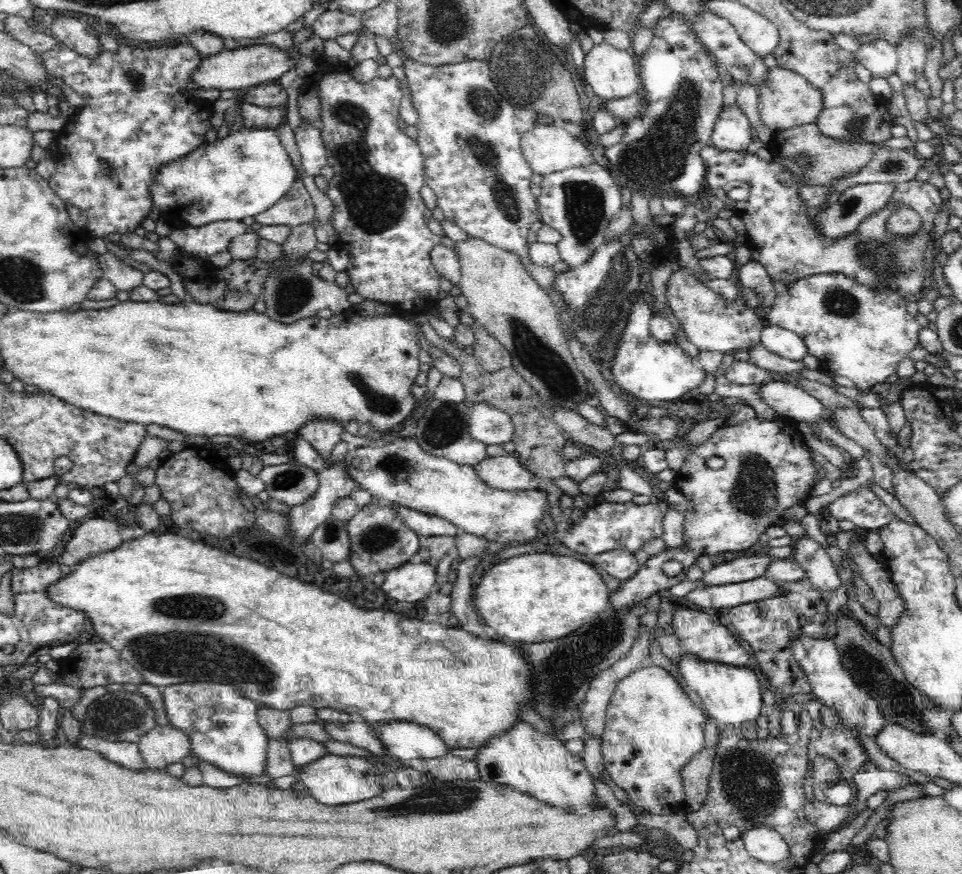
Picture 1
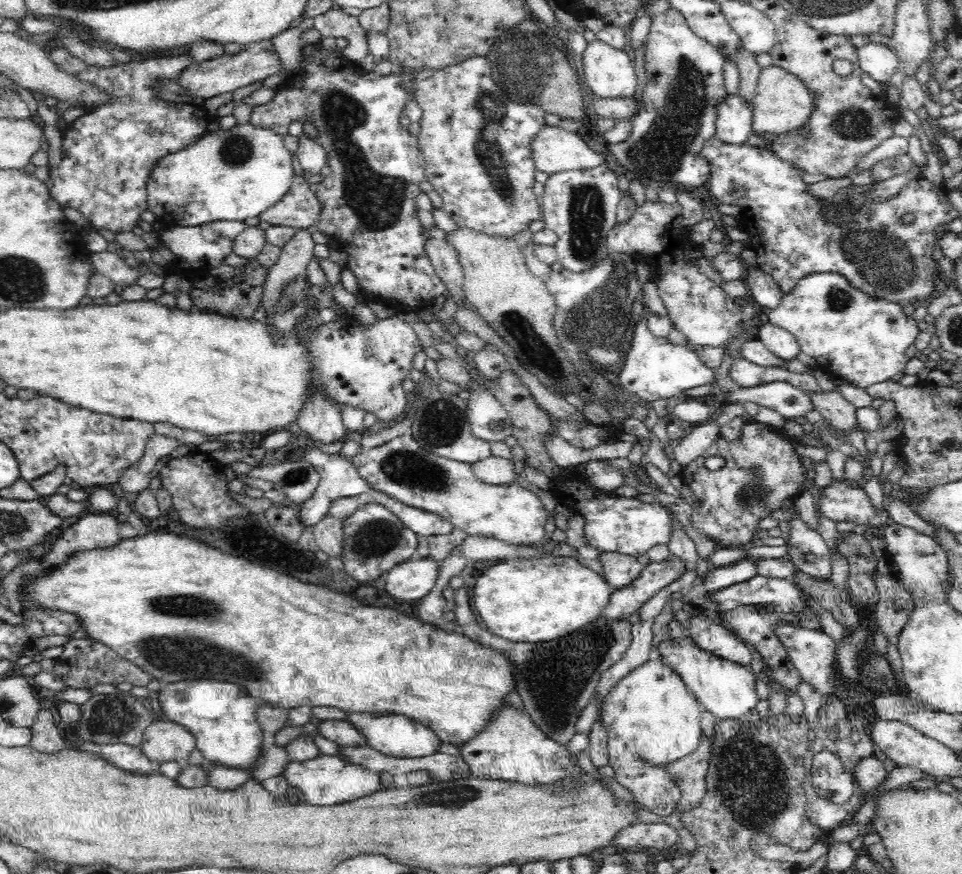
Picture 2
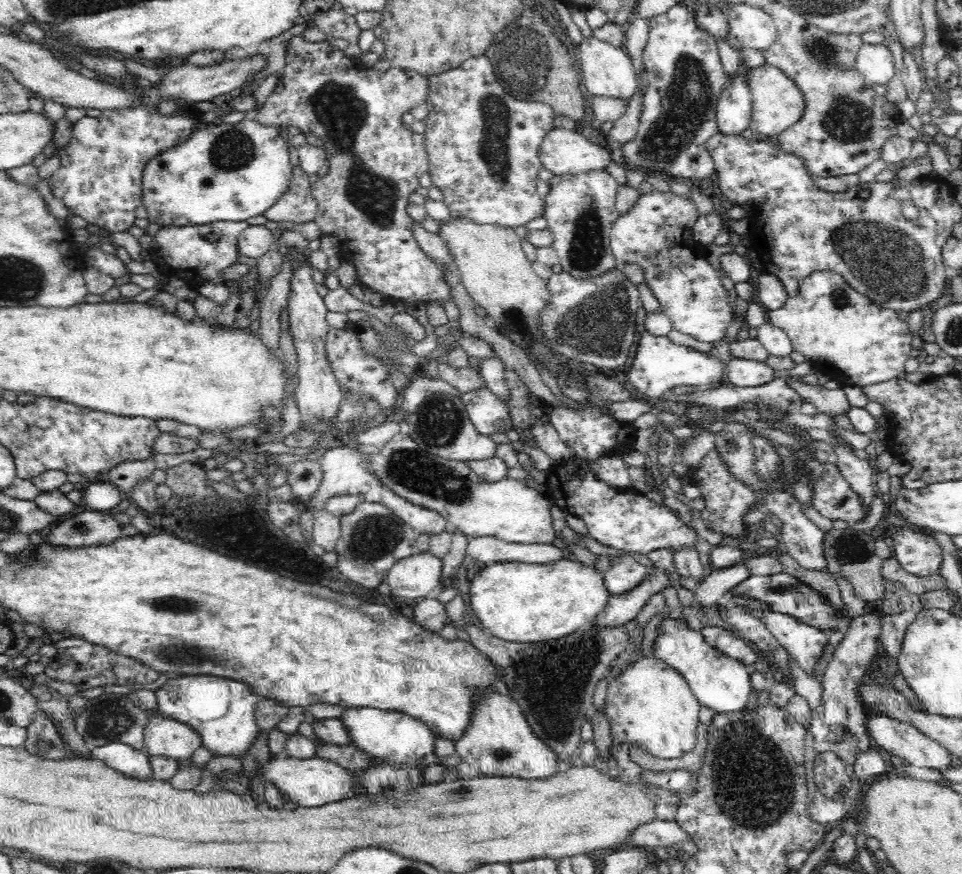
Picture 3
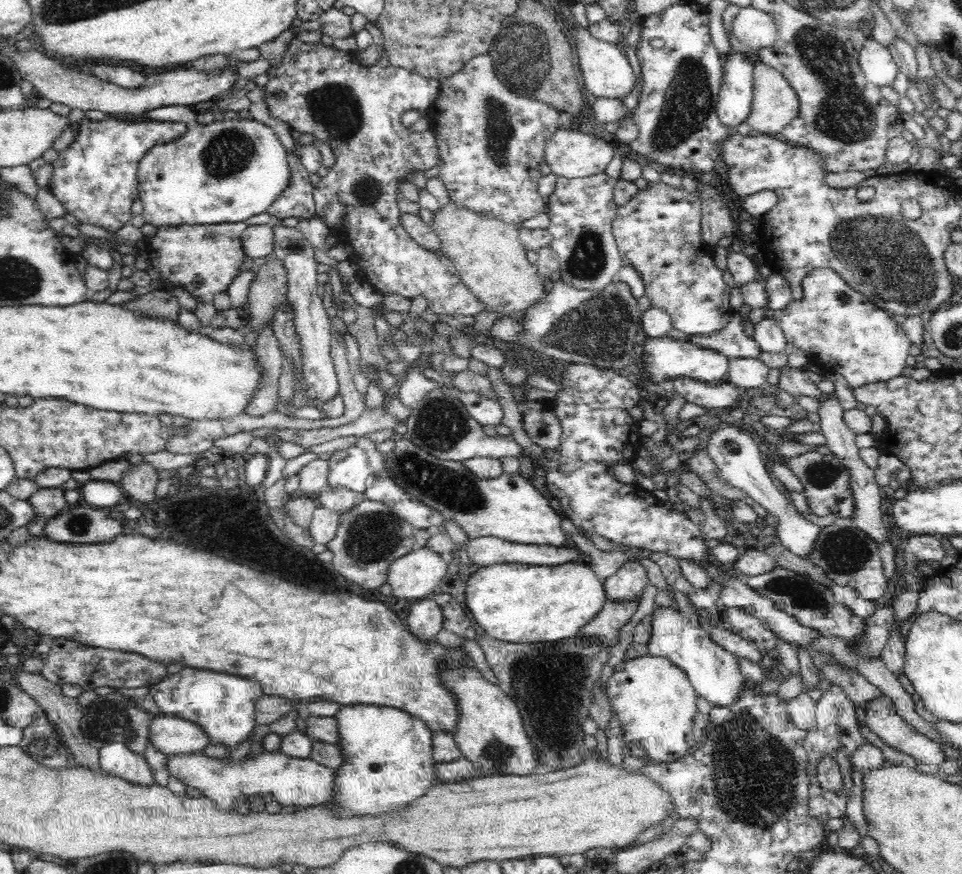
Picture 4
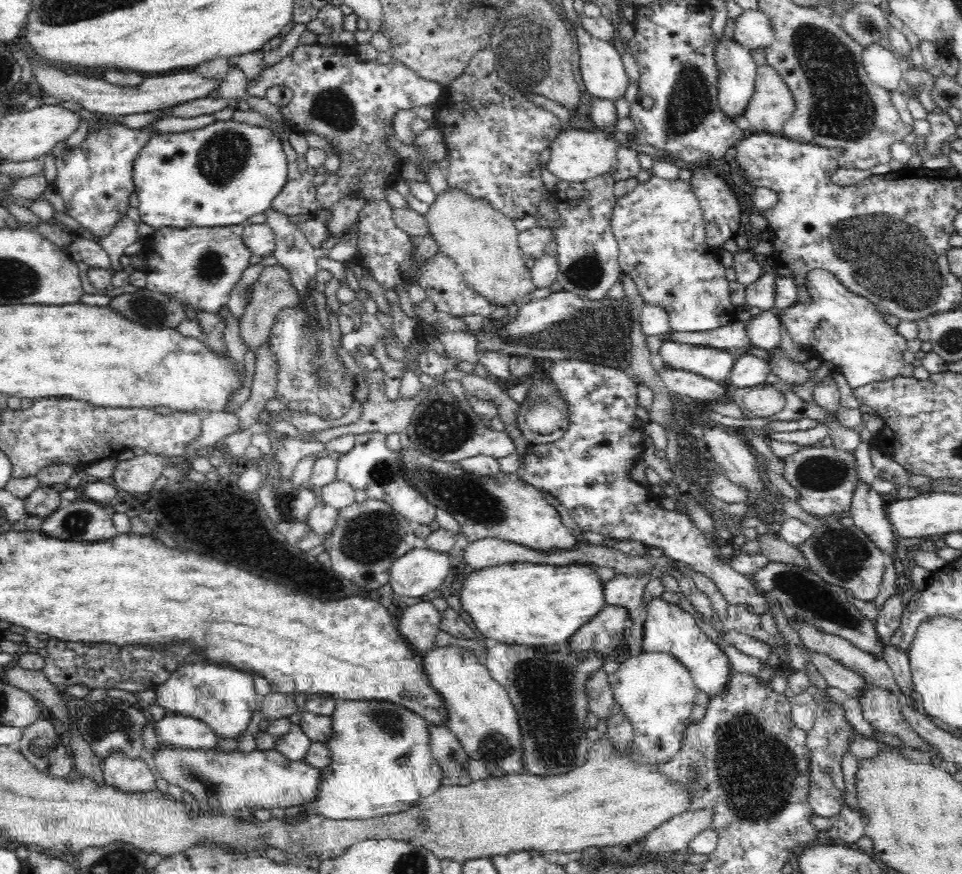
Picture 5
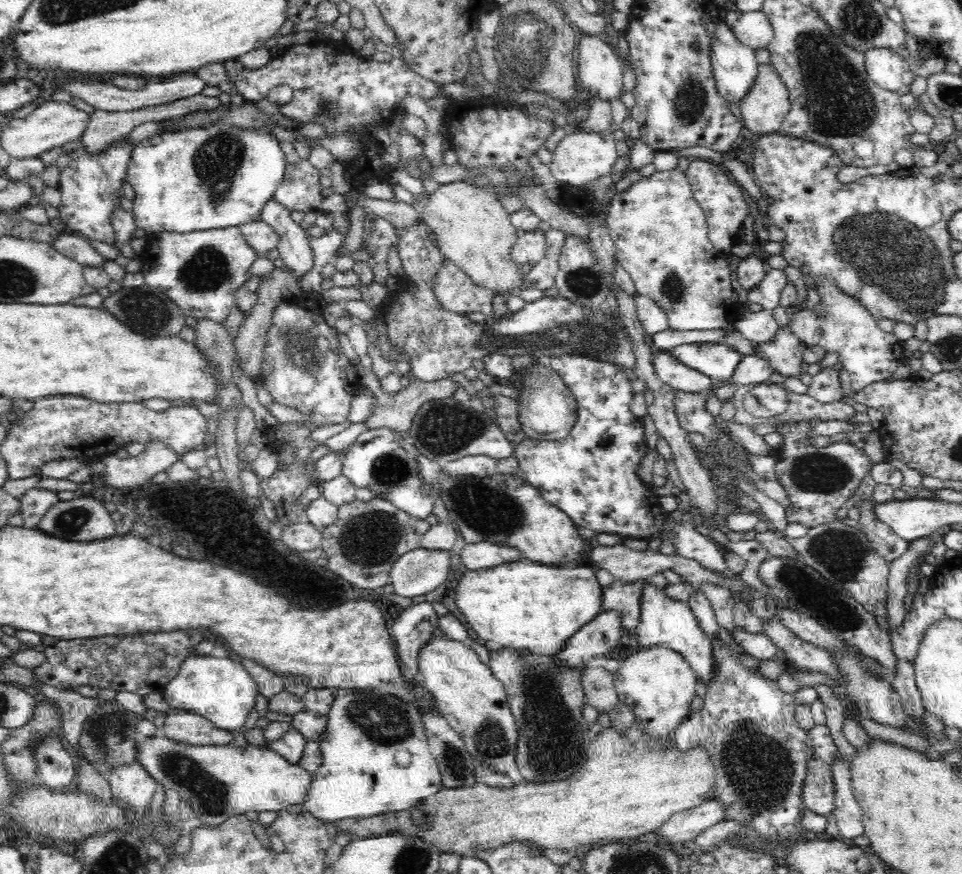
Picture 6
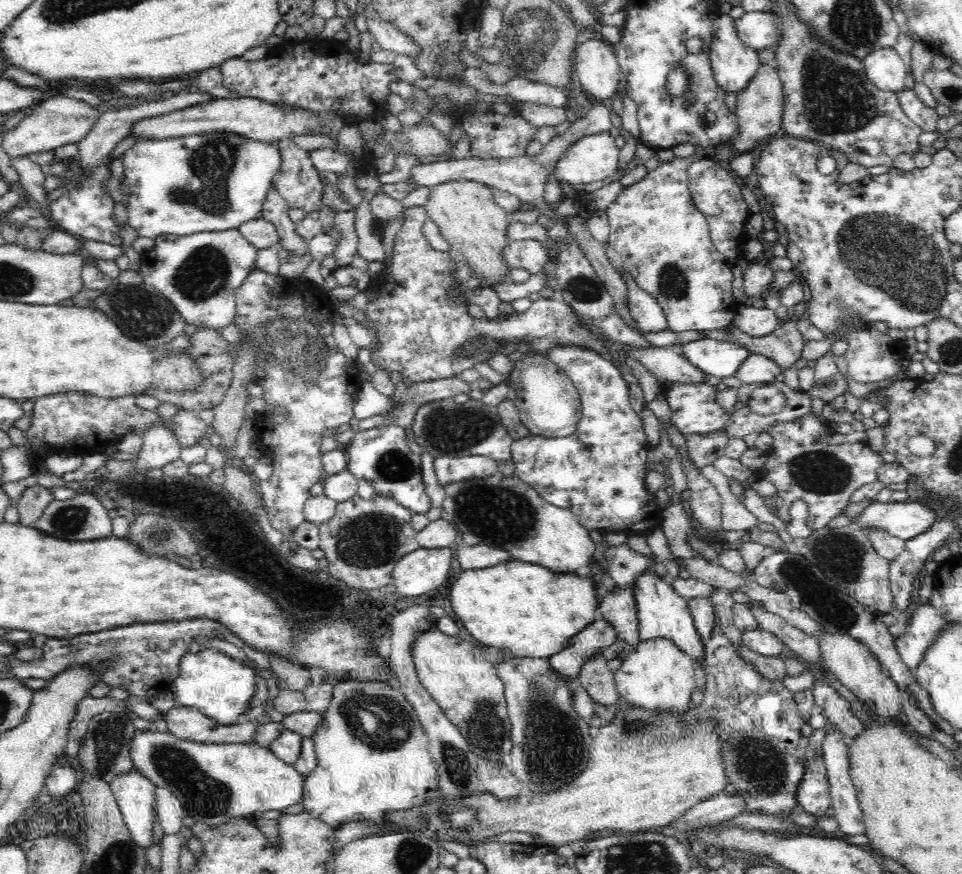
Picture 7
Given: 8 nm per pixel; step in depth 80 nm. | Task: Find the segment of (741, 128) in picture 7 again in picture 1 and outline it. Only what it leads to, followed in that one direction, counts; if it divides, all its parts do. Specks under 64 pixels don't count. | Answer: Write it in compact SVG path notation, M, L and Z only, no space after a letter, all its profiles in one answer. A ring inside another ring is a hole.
M779 67L770 70L769 81L759 88L758 95L760 120L772 130L815 123L823 107L821 90L808 83L800 74Z

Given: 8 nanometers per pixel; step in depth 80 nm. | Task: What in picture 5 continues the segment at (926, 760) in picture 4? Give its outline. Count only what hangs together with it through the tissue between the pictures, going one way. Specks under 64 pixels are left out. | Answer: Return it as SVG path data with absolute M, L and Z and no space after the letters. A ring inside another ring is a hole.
M866 683L863 691L859 692L858 702L863 712L863 717L880 732L894 734L906 742L906 746L914 750L928 748L926 739L916 734L906 717L900 710L898 695L890 693L874 684Z

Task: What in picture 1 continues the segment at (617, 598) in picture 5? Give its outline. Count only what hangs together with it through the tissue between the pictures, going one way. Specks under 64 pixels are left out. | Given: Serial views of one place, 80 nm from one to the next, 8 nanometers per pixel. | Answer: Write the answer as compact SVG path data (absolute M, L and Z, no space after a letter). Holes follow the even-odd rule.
M610 550L596 555L592 564L606 570L612 578L616 578L618 582L624 583L632 578L638 570L638 562L635 554L626 550Z

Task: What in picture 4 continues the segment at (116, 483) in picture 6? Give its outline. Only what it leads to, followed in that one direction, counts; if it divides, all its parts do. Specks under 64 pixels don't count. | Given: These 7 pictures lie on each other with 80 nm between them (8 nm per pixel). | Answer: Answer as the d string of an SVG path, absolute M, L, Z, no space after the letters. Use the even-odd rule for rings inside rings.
M146 461L140 465L130 465L129 469L121 476L120 486L126 489L126 494L142 502L152 502L156 495L154 489L160 480L158 470Z

